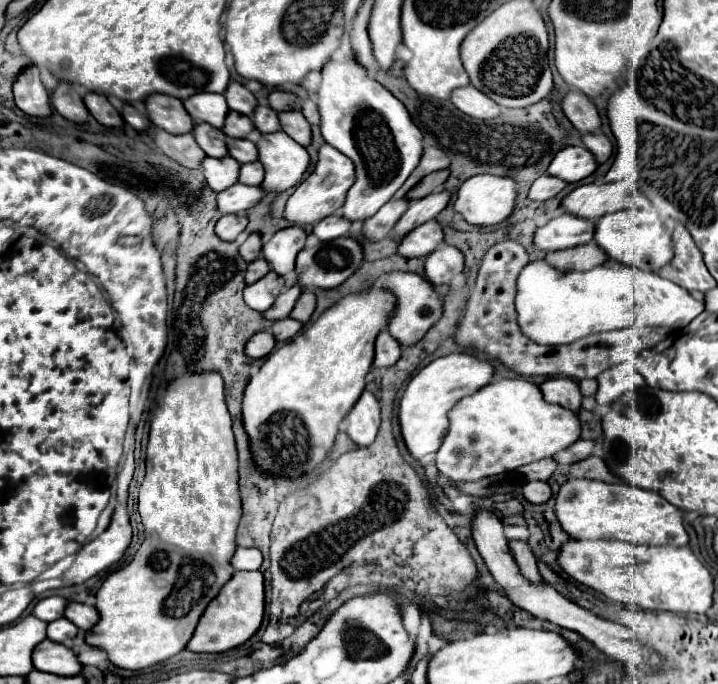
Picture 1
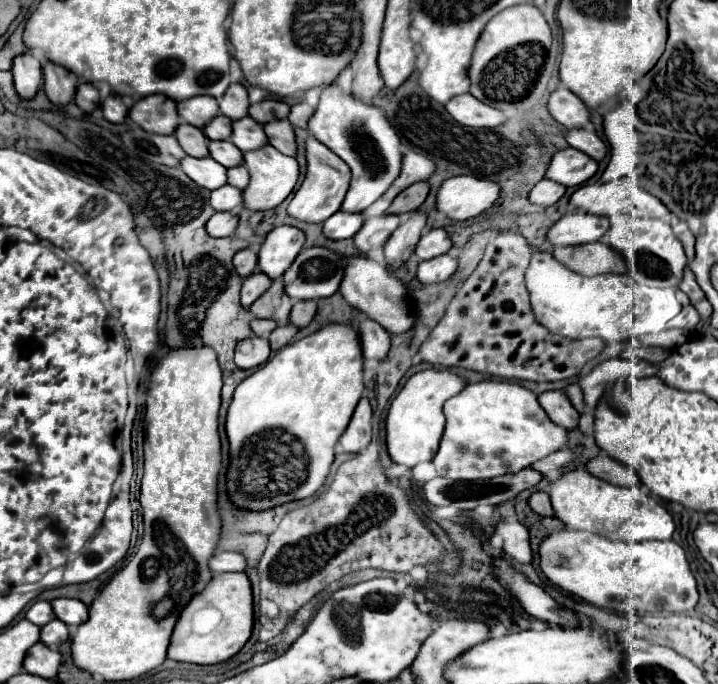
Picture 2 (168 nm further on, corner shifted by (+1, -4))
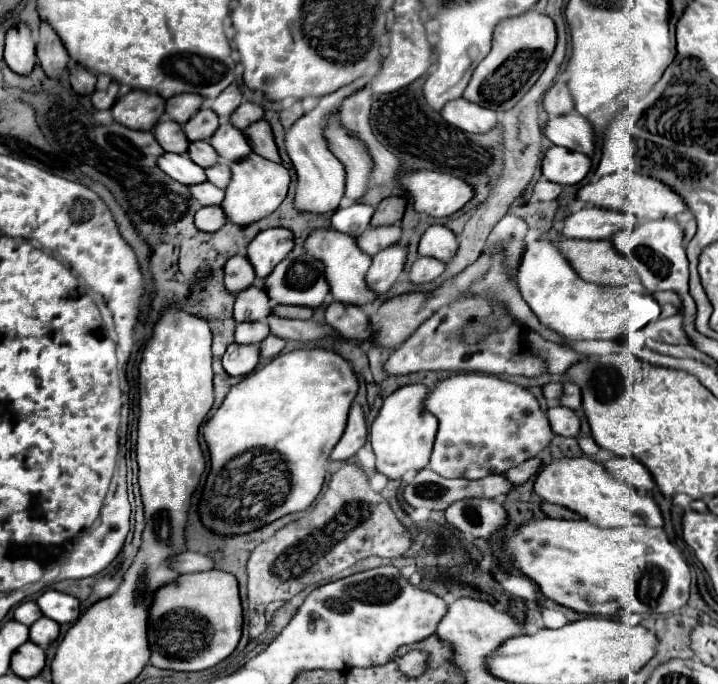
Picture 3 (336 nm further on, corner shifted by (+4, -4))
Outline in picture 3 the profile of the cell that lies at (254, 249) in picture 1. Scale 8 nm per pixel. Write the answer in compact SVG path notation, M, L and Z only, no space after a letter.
M233 256L225 264L225 288L229 292L241 292L255 282L255 272L245 256Z

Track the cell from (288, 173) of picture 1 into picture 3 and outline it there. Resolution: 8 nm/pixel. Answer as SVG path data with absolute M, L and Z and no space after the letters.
M251 152L247 158L227 162L227 164L229 164L233 176L231 176L229 186L225 188L225 200L221 206L223 206L223 212L227 212L229 222L235 222L241 226L253 224L253 222L269 216L285 200L289 182L291 182L291 174L283 164L271 162L263 156L257 156L255 152Z

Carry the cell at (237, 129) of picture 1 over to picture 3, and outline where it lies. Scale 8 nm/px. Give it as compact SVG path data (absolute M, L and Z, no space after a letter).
M201 108L195 118L191 118L187 124L185 124L185 134L191 142L195 140L209 140L215 130L219 128L219 116L213 112L213 110L207 110L207 108Z

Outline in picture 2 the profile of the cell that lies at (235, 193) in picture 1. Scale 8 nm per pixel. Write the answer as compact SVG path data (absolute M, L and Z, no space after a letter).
M224 184L222 188L216 188L210 196L210 204L214 210L222 212L222 210L234 210L238 206L242 206L242 190L230 186L230 184Z

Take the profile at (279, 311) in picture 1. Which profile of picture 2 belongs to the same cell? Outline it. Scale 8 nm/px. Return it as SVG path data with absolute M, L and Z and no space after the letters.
M254 318L254 320L250 322L252 332L254 332L256 336L264 336L264 338L266 338L276 326L278 326L278 324L276 324L274 320L258 320L258 318Z

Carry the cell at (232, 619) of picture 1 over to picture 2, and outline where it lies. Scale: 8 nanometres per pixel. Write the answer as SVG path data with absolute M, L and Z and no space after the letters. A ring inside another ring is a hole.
M226 572L226 574L214 574L210 584L202 592L182 608L178 616L178 626L174 626L170 646L168 646L168 658L176 662L190 662L190 664L218 664L228 658L232 658L250 638L254 622L254 610L252 610L252 588L250 580L244 572ZM202 608L214 608L220 612L220 622L214 630L200 634L194 628L194 614Z

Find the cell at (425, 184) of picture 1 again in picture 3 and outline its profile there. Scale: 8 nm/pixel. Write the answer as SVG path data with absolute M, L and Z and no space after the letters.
M389 196L385 198L373 218L371 218L371 226L385 226L385 224L397 224L403 214L405 214L405 208L407 208L407 200L403 196Z

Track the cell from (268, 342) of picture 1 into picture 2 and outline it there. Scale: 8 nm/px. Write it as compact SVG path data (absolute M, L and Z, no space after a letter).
M250 336L236 344L234 362L238 368L248 370L248 368L256 368L256 366L264 364L268 360L268 356L270 356L268 340L260 338L260 336Z

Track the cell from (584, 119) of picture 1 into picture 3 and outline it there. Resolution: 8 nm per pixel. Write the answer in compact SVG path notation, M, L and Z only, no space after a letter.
M555 82L549 88L549 92L543 98L543 106L549 116L563 116L563 114L569 114L575 110L569 88L563 82Z

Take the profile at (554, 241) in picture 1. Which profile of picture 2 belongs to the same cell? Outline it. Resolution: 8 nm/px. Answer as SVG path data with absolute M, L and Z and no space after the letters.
M586 212L562 216L548 232L548 242L552 246L576 246L600 240L610 228L606 216L594 216Z

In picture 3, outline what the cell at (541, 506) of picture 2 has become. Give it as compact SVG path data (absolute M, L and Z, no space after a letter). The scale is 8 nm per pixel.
M543 502L541 504L541 510L545 512L545 516L549 516L549 518L579 518L575 512L571 514L567 508L563 508L563 506L553 506L553 504L549 504L549 502Z

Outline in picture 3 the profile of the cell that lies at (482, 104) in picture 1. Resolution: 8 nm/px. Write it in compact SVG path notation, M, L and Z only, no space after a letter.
M465 98L447 102L441 110L441 116L463 132L487 132L497 126L497 114L493 110L473 104Z

